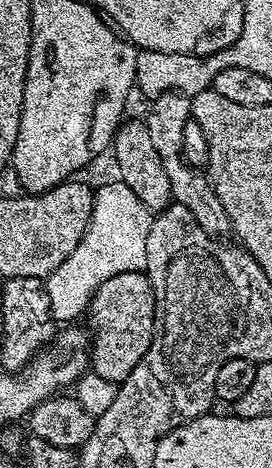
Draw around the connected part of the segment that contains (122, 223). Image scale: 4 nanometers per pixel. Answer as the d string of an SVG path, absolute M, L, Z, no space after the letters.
M113 180L105 184L104 198L96 196L92 199L92 215L78 248L74 248L74 252L70 252L64 263L46 279L53 318L72 320L75 314L83 315L94 292L98 292L100 285L110 280L110 276L118 276L118 272L144 270L146 236L150 236L153 217L153 211L148 210L124 182Z

